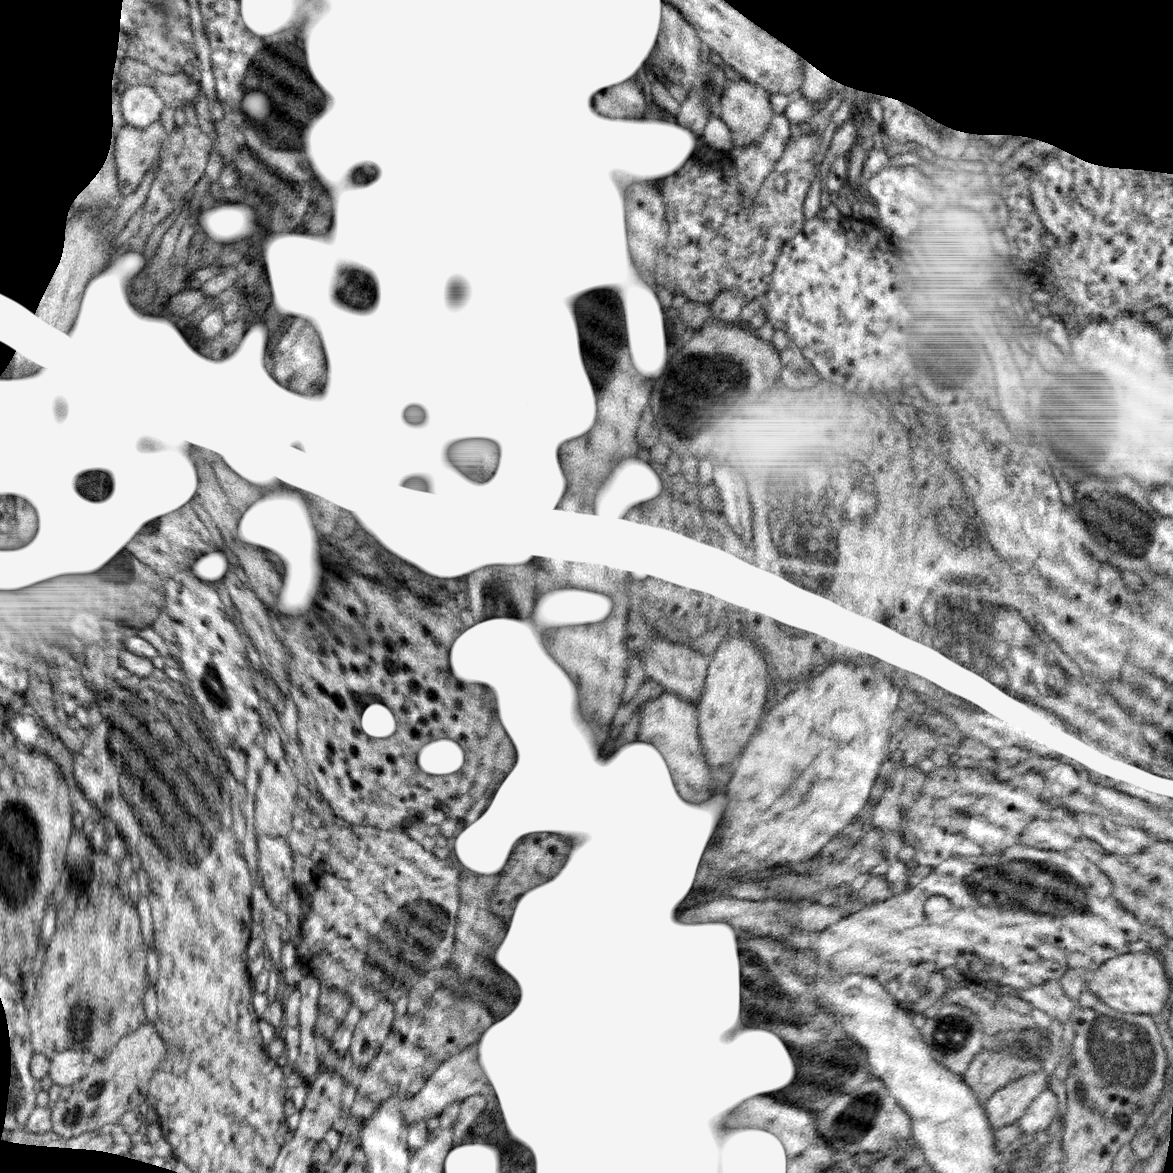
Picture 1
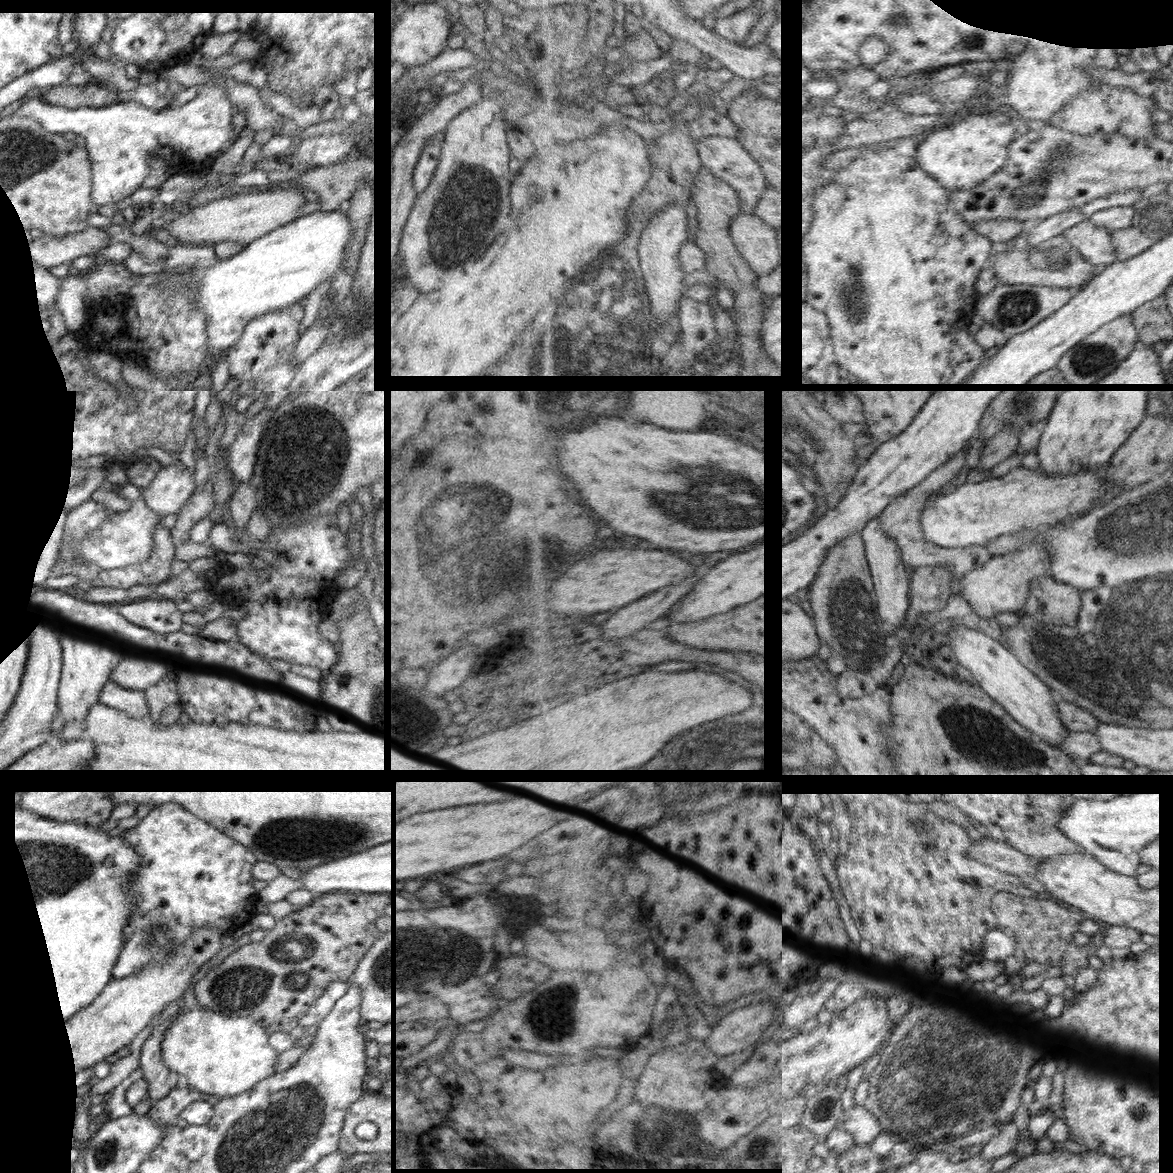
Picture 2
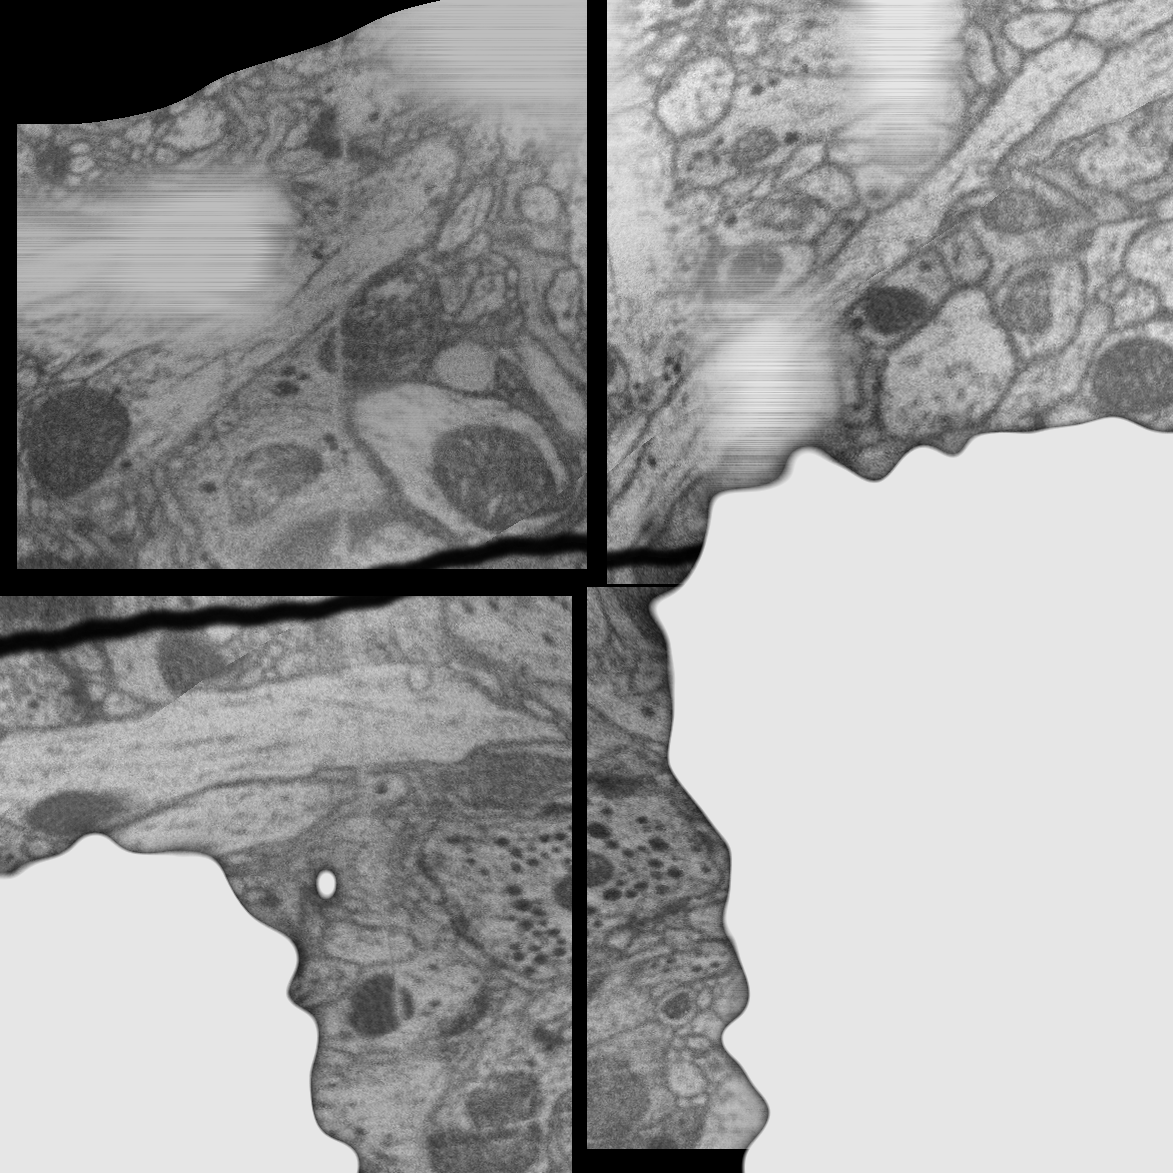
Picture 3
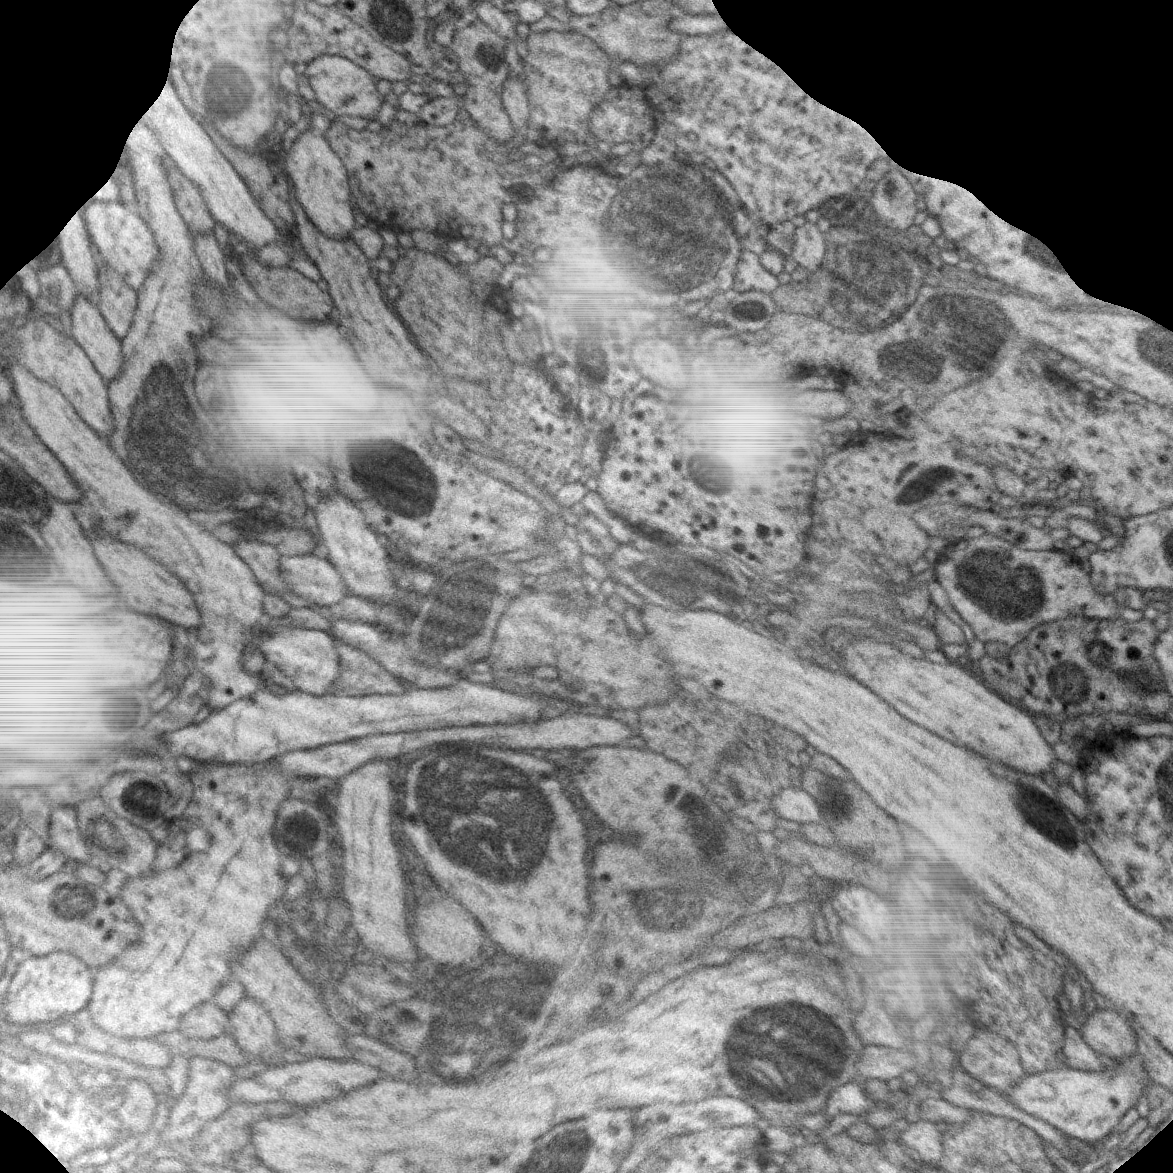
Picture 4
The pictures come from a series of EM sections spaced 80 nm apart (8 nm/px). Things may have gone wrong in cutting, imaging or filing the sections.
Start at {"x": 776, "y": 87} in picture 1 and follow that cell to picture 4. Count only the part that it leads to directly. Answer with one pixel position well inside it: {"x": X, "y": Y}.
{"x": 1087, "y": 1107}

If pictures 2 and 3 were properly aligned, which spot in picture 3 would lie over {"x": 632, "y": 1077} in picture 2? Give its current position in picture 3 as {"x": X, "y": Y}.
{"x": 466, "y": 1058}

